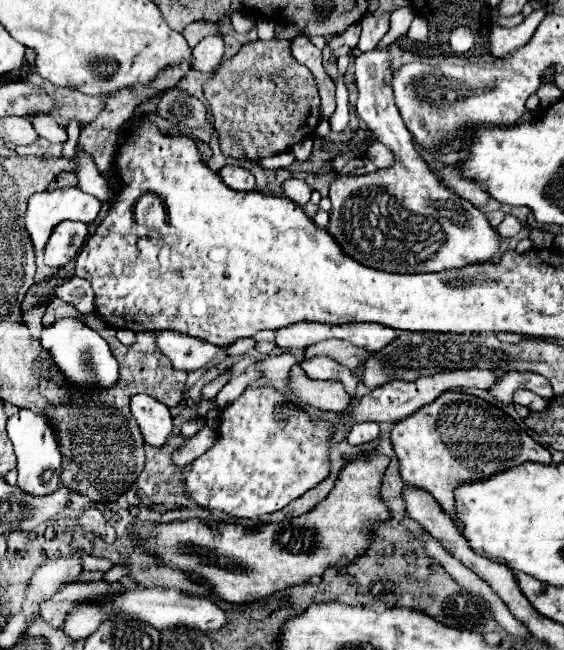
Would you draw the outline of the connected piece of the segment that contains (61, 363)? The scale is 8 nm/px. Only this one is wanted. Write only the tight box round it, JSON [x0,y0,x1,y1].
[40,316,118,390]

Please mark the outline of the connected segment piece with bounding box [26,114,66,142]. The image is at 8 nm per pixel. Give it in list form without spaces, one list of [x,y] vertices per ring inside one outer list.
[[[36,114],[36,116],[26,116],[30,122],[32,122],[32,126],[40,132],[40,136],[42,138],[46,138],[46,140],[56,140],[56,142],[64,142],[66,140],[66,130],[64,128],[60,128],[56,122],[54,122],[54,118],[50,118],[50,116],[44,116],[44,114]]]

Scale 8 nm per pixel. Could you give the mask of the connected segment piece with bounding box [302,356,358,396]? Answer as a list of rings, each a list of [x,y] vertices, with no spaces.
[[[318,356],[314,360],[304,360],[302,368],[306,370],[306,374],[310,378],[318,378],[318,380],[338,380],[344,384],[344,390],[348,392],[348,396],[356,394],[356,386],[358,386],[358,378],[354,376],[354,372],[350,372],[348,368],[342,368],[338,362],[326,358],[326,356]]]

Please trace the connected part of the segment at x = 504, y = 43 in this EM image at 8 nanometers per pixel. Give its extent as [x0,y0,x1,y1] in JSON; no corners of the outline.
[490,8,546,56]

